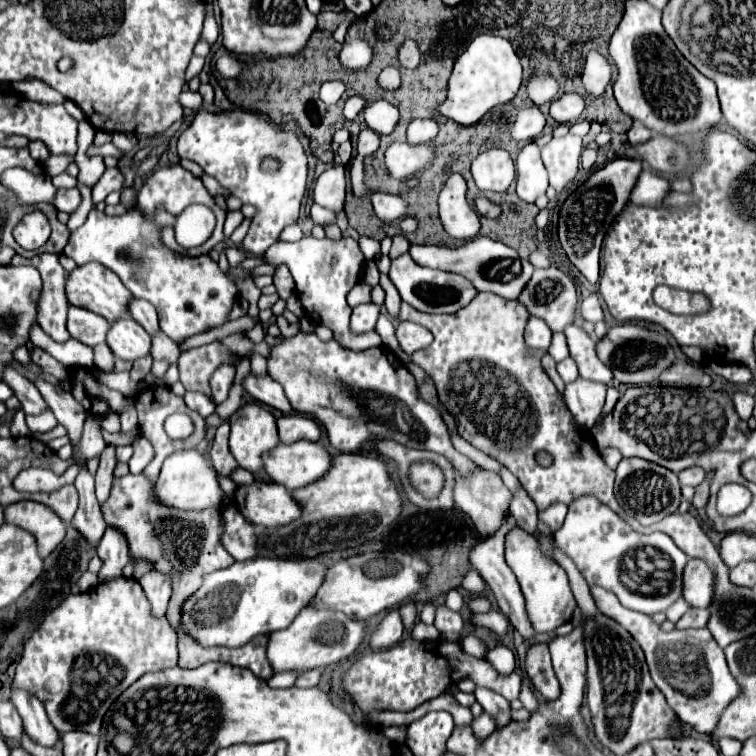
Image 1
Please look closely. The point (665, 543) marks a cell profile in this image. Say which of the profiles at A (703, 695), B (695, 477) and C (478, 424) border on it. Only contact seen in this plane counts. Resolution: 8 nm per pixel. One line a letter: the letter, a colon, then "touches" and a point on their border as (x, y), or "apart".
A: touches (620, 601)
B: apart
C: touches (598, 499)

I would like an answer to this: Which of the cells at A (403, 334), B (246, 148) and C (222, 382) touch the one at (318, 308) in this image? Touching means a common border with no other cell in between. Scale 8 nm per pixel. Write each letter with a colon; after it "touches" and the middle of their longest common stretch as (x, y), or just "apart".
A: apart
B: touches (269, 247)
C: apart

